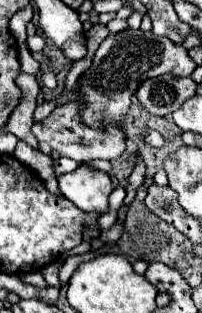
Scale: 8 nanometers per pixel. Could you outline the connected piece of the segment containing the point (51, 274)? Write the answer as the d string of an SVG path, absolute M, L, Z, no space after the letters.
M57 260L45 266L41 270L43 278L49 286L58 287L58 288L61 286L61 283L58 278L58 273L62 265L63 264L59 260Z

